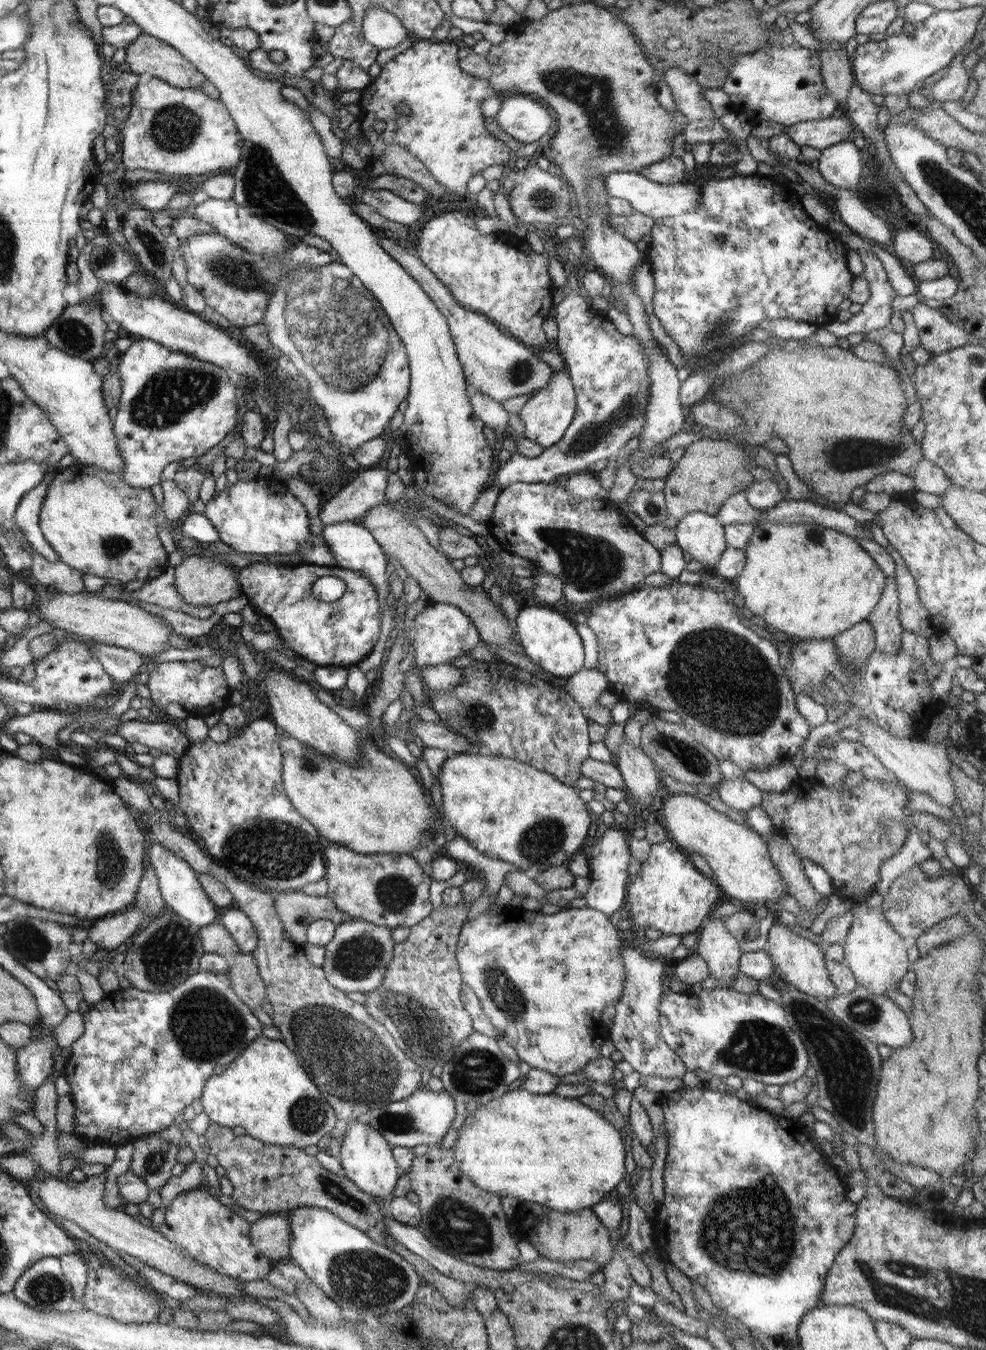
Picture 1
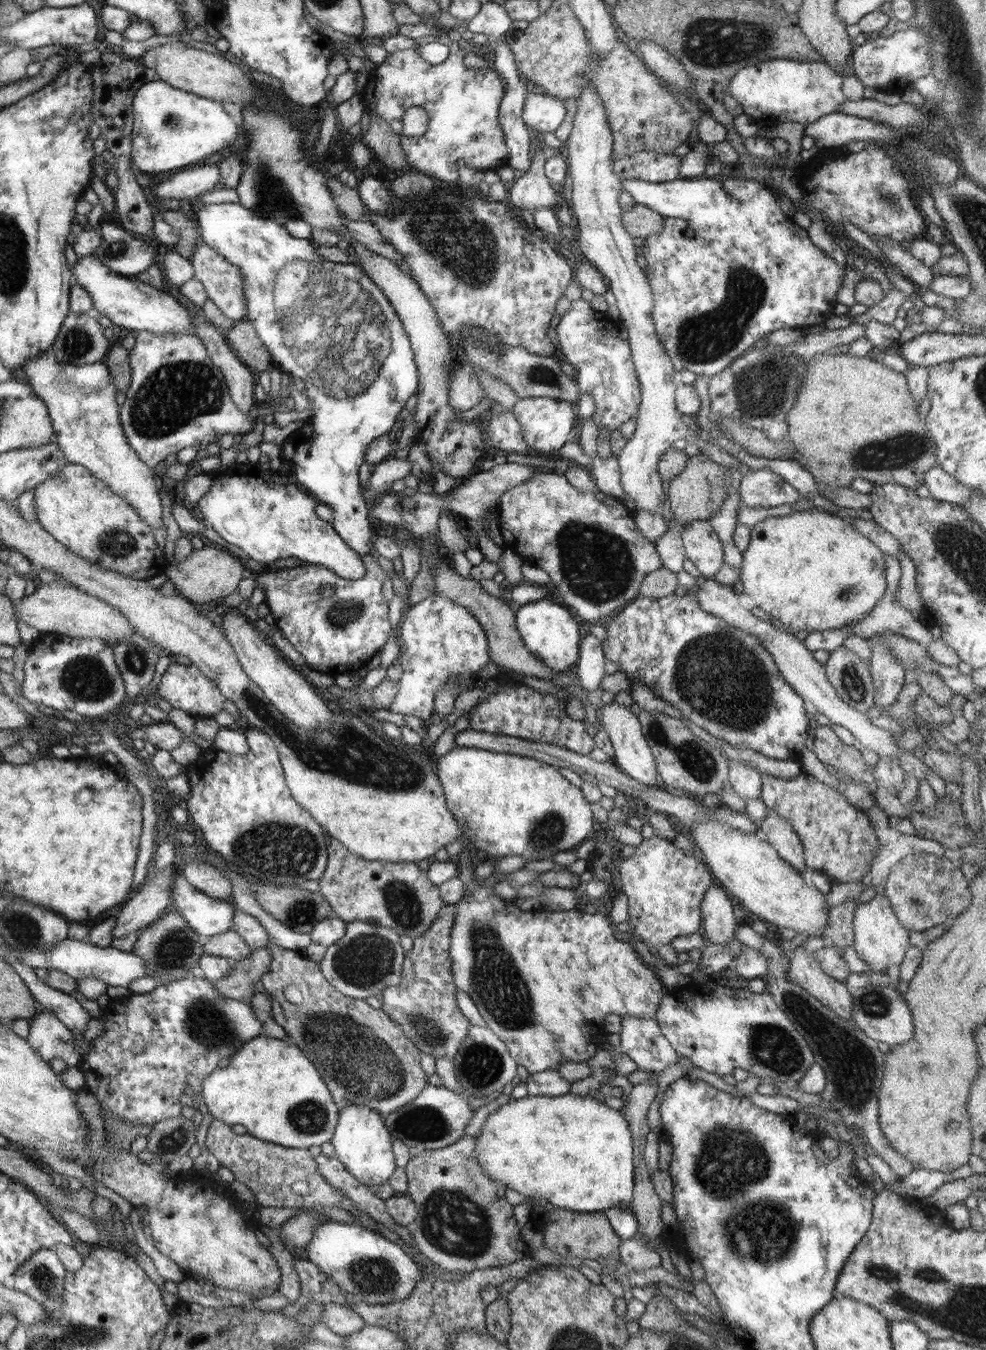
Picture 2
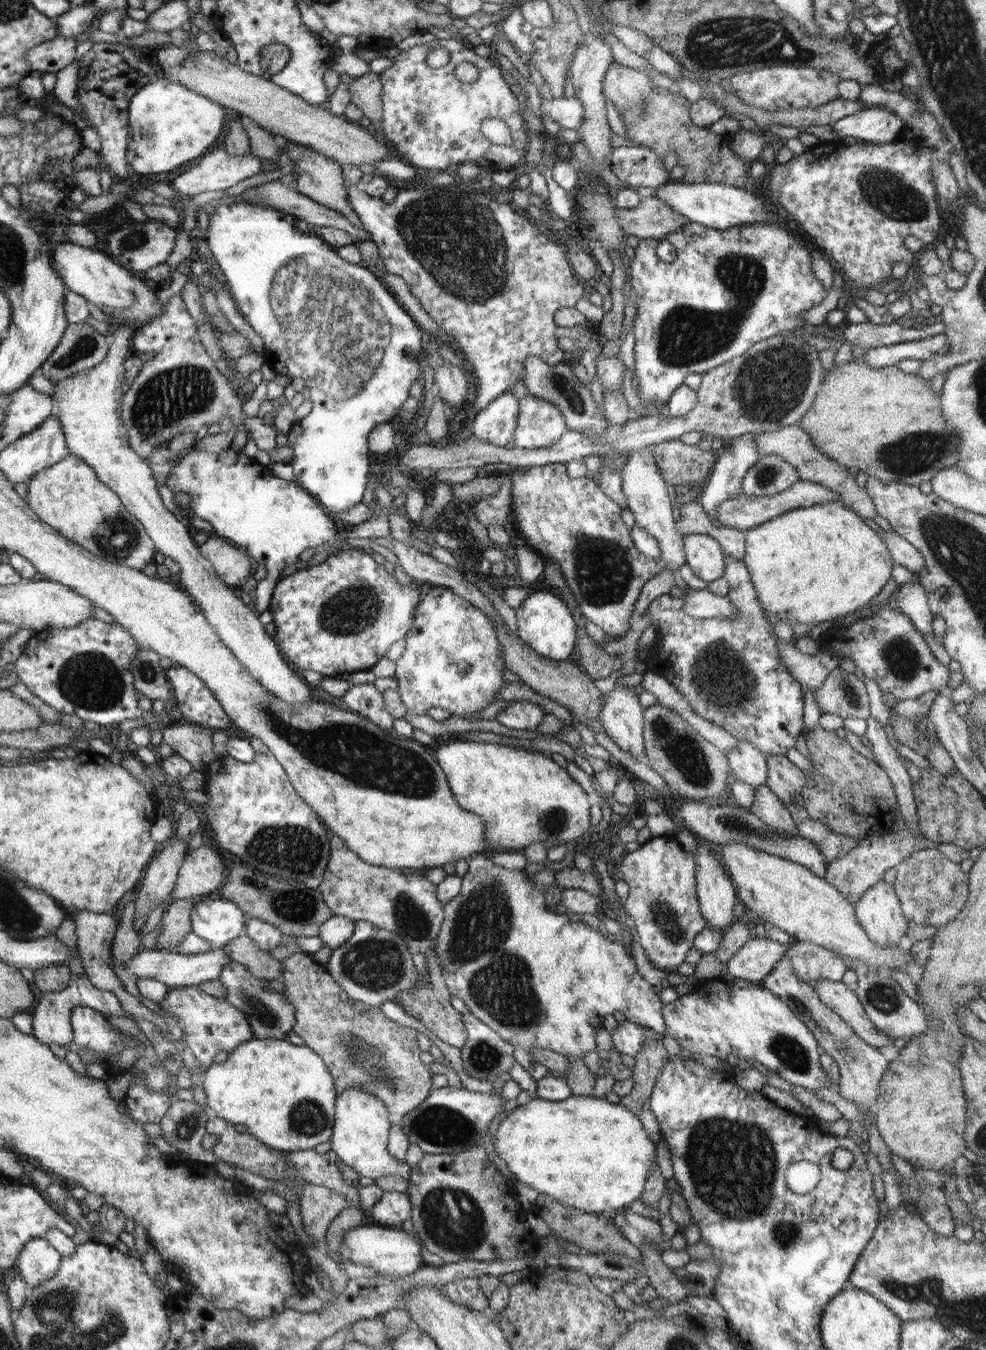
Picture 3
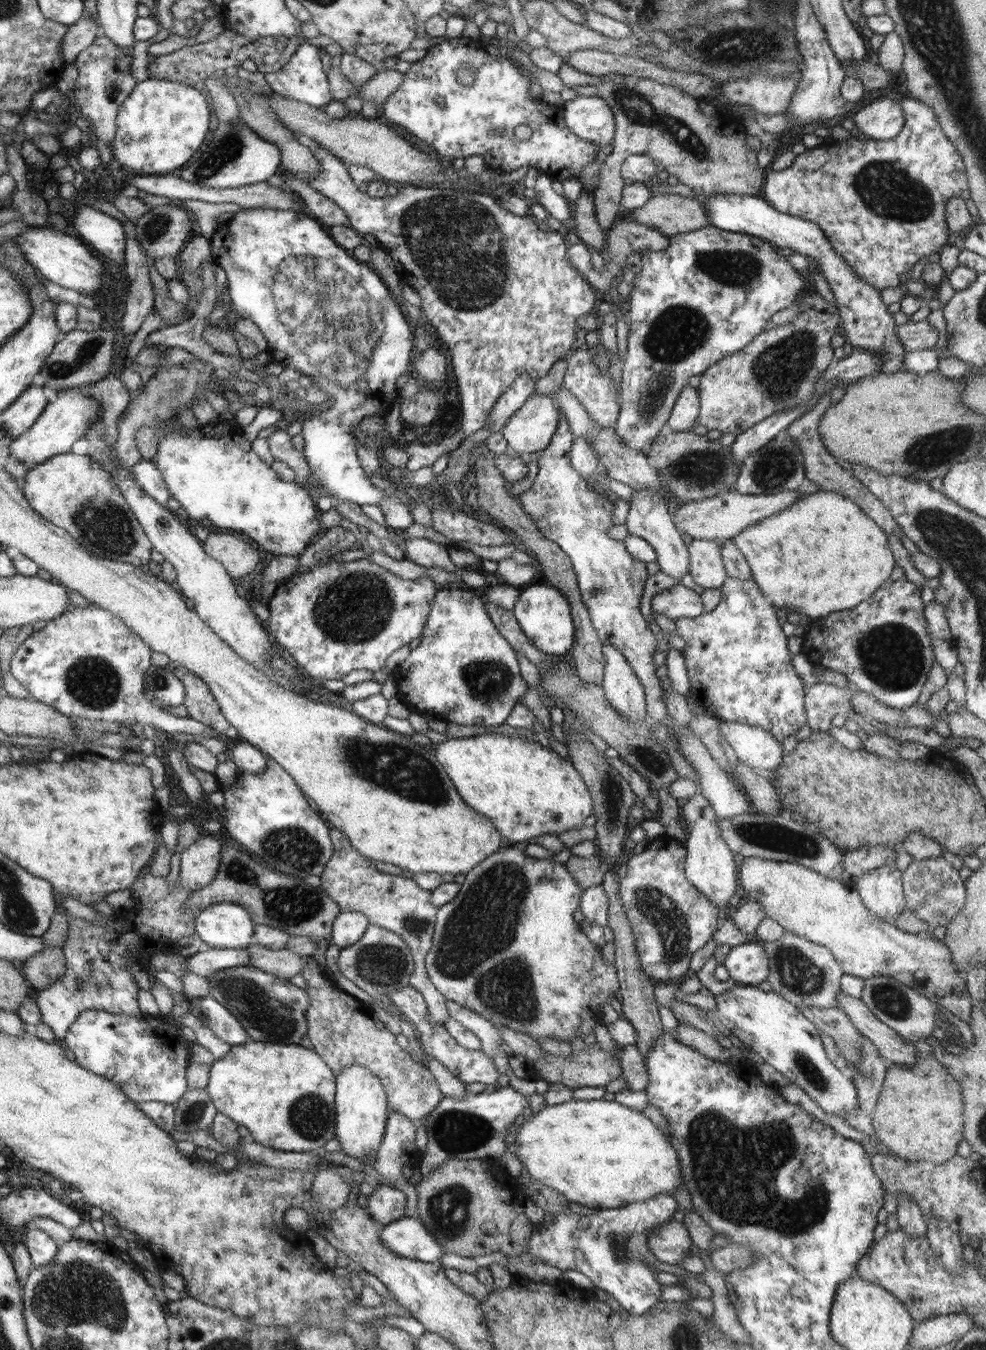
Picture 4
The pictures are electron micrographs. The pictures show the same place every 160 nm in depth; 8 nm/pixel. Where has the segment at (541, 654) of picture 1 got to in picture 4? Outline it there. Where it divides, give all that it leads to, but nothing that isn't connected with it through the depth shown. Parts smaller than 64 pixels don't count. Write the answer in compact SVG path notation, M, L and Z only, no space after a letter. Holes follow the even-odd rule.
M542 584L531 585L519 594L512 612L523 633L542 652L558 657L560 654L566 654L573 645L576 629L571 615L571 606L560 590Z

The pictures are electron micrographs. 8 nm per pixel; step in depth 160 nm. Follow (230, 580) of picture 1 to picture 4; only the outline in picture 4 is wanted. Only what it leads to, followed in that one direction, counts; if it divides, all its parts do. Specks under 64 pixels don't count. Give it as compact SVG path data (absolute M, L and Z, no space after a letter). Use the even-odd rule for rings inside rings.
M210 533L204 544L207 554L222 563L233 578L249 579L260 564L260 549L228 533Z

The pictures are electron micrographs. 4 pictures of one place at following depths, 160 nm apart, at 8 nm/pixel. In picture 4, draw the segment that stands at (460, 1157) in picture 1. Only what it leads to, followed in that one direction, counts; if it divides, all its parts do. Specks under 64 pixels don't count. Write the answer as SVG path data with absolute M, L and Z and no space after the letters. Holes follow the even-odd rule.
M573 1098L559 1105L546 1105L537 1113L532 1113L526 1120L521 1120L518 1125L518 1132L511 1134L511 1141L516 1142L516 1156L533 1180L537 1180L550 1188L554 1188L558 1194L565 1197L568 1201L576 1202L589 1208L615 1209L628 1206L633 1202L644 1202L646 1198L654 1198L654 1196L658 1196L658 1194L674 1196L674 1192L678 1191L677 1186L682 1184L681 1168L678 1164L678 1162L680 1162L680 1160L678 1160L678 1153L670 1144L667 1132L662 1133L643 1112L626 1108L622 1103L616 1102L615 1100L608 1101L599 1099L587 1101Z

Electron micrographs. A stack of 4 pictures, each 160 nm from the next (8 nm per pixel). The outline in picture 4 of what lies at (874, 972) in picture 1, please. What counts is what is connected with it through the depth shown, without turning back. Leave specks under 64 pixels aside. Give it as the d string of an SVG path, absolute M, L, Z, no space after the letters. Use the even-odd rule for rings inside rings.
M895 859L876 870L853 880L864 906L874 916L894 925L900 913L907 908L903 891L903 871L898 869Z

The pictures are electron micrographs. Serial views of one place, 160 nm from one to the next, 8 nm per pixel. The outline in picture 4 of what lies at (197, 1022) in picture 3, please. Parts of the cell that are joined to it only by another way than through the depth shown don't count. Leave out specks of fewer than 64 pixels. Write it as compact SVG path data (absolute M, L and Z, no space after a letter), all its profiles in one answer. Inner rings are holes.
M210 995L206 997L190 997L189 1012L202 1021L214 1034L232 1045L244 1045L250 1034L242 1026L242 1022L218 999Z

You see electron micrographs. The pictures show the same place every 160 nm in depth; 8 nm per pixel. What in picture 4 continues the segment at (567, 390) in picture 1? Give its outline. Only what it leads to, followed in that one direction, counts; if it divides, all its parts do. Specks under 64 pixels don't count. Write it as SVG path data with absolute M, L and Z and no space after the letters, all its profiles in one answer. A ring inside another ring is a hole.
M532 393L500 432L508 441L509 451L514 453L538 453L544 451L559 425L559 410L550 396Z

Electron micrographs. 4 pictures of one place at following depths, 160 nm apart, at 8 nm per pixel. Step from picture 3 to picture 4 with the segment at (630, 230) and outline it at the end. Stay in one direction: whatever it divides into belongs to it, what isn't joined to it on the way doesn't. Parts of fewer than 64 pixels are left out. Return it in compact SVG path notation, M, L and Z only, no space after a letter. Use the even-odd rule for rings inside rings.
M653 194L640 208L624 214L670 238L711 225L703 203L678 194Z

